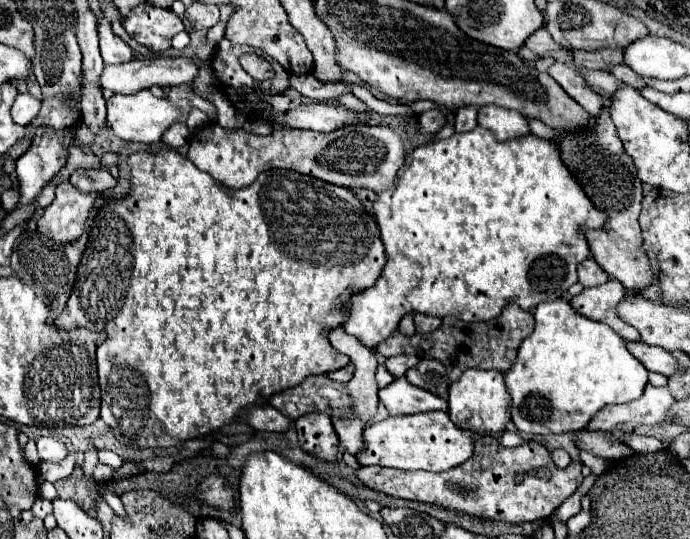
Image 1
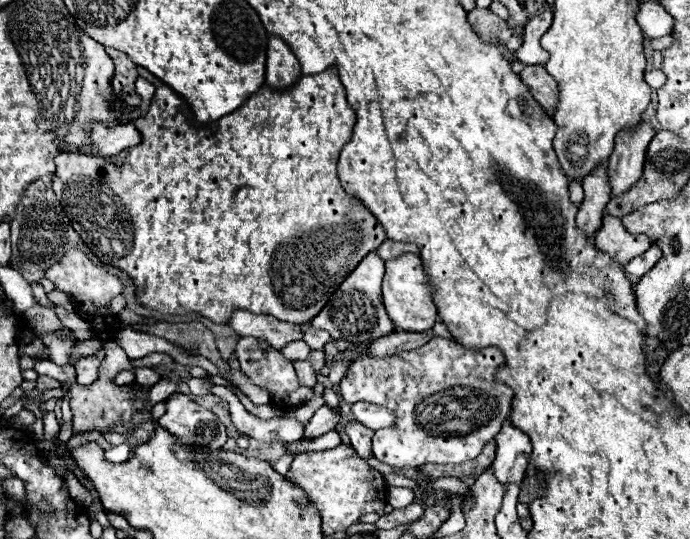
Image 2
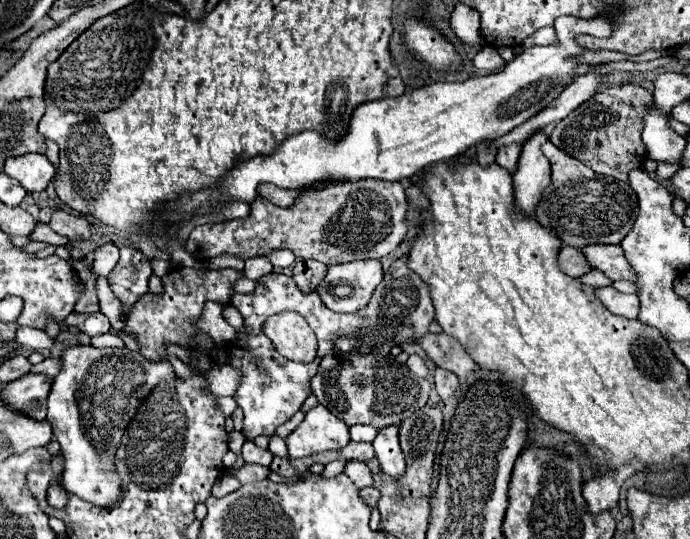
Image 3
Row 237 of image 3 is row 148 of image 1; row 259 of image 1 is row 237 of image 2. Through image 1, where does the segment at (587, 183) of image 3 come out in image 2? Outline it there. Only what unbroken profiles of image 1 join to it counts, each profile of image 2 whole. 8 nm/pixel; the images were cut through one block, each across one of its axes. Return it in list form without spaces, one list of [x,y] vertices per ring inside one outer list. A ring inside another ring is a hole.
[[[604,216],[602,226],[594,232],[594,242],[596,248],[610,254],[620,262],[622,266],[652,246],[652,242],[644,234],[628,234],[620,222],[620,218],[614,216]]]

